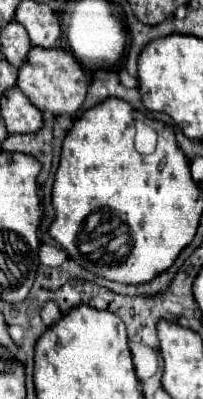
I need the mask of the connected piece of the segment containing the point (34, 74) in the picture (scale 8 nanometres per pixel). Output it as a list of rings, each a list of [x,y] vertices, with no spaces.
[[[32,45],[26,61],[18,67],[16,87],[44,113],[74,115],[80,109],[80,105],[84,103],[88,81],[82,73],[80,63],[74,59],[72,53],[58,49],[58,47],[44,49],[44,47]]]

